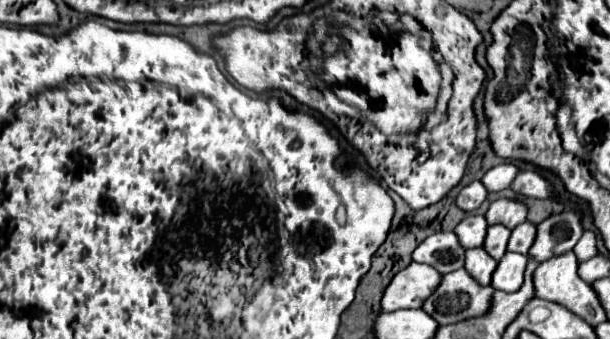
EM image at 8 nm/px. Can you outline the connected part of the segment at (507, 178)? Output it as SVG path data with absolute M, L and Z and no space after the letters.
M503 162L503 164L491 168L491 170L483 176L481 182L485 184L485 188L487 188L489 192L499 192L499 190L507 188L507 186L513 182L513 178L517 176L517 172L519 172L519 168L517 168L515 164Z

